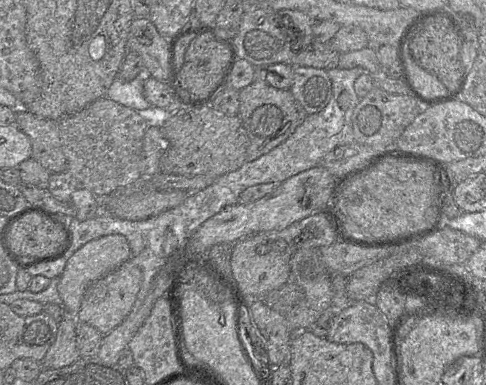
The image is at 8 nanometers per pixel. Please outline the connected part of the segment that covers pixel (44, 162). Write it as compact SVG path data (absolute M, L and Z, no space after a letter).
M18 110L16 126L29 137L32 158L51 174L67 170L57 121L37 117L26 110Z

